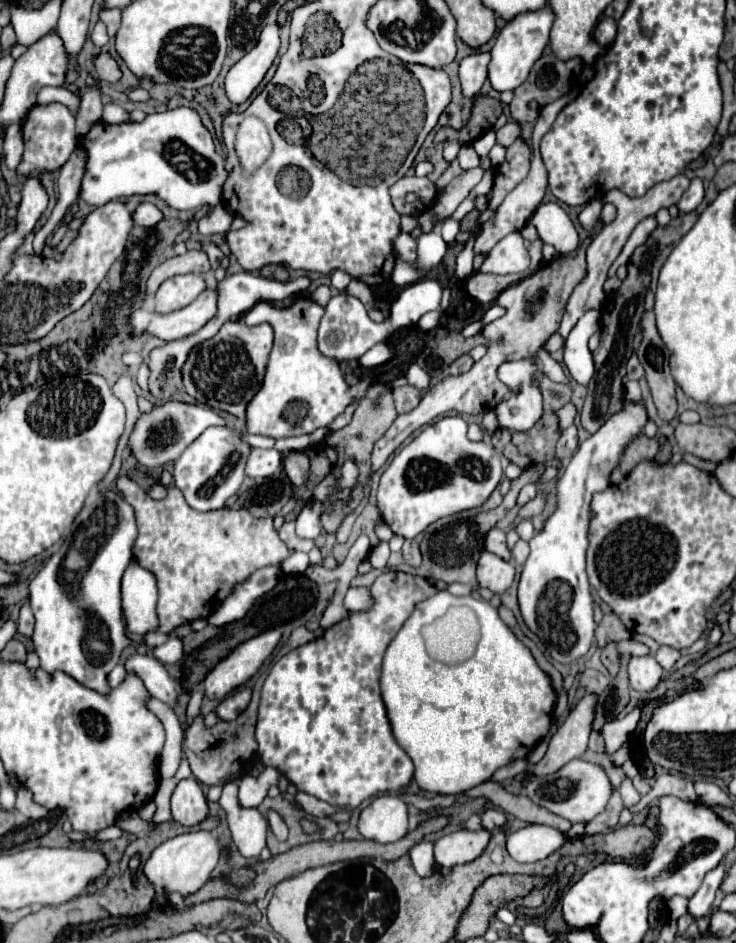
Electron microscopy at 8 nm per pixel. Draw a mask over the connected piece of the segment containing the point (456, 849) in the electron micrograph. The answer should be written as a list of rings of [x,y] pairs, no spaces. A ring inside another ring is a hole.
[[[460,829],[450,835],[440,837],[434,847],[436,847],[436,863],[440,867],[454,867],[460,863],[470,863],[476,857],[484,853],[484,849],[490,843],[490,831],[478,829]]]

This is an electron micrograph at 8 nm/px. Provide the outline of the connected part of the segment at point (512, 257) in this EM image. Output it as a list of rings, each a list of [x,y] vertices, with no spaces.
[[[516,231],[496,243],[496,247],[488,253],[486,263],[482,263],[480,271],[506,275],[506,273],[520,273],[528,265],[530,265],[530,257],[524,247],[524,239]]]

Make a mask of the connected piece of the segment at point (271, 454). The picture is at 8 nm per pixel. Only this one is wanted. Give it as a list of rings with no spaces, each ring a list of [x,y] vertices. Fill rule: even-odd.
[[[250,449],[246,475],[248,477],[270,477],[282,467],[282,453],[276,449]]]

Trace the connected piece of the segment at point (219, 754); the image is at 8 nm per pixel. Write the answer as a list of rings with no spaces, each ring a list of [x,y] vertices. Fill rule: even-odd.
[[[260,681],[254,687],[252,701],[248,709],[238,715],[236,721],[224,721],[214,727],[206,727],[200,717],[194,719],[194,723],[186,729],[186,739],[184,739],[184,757],[190,761],[192,773],[196,779],[208,787],[212,785],[224,785],[228,779],[238,779],[244,773],[244,763],[254,759],[258,745],[254,739],[254,727],[256,727],[256,715],[258,715],[258,699],[260,699]]]

